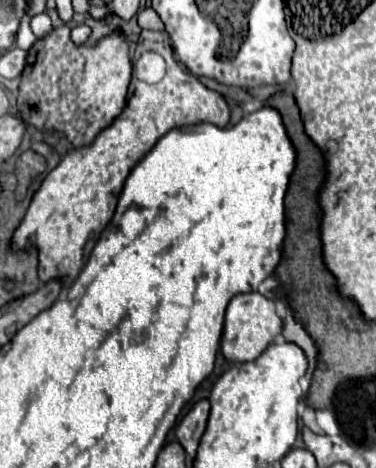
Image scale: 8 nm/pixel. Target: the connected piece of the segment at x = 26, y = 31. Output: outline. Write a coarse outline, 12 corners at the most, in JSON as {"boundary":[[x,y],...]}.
{"boundary":[[30,18],[20,24],[16,46],[28,50],[36,36],[30,30]]}

